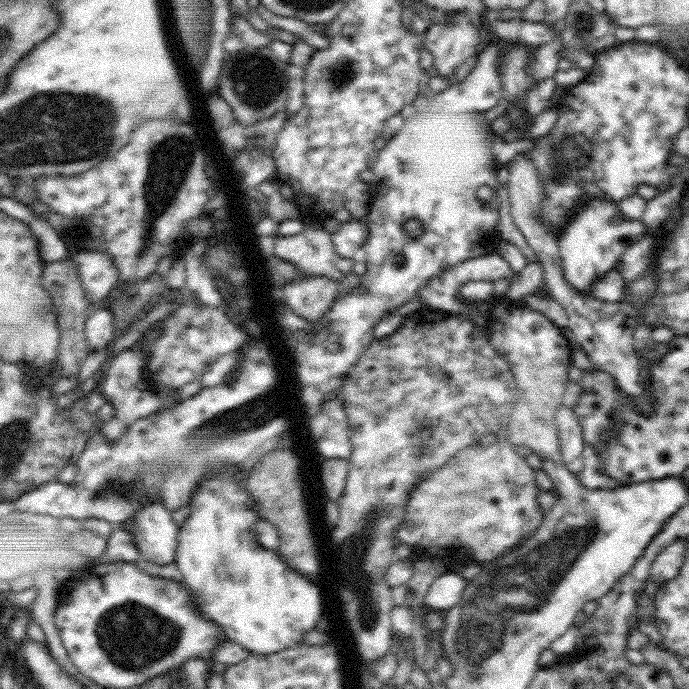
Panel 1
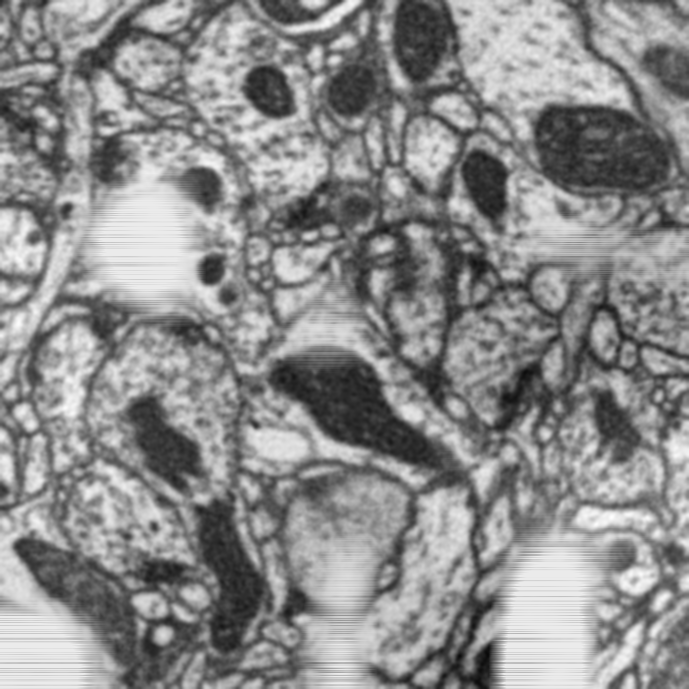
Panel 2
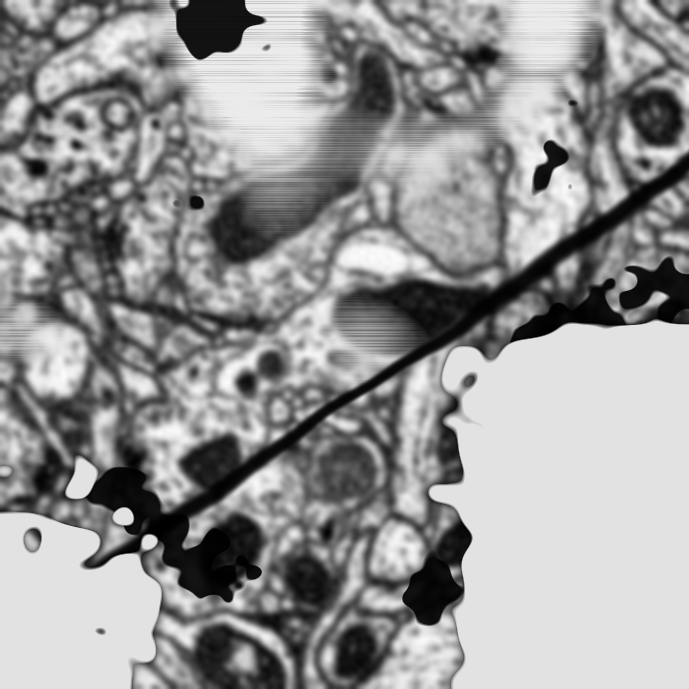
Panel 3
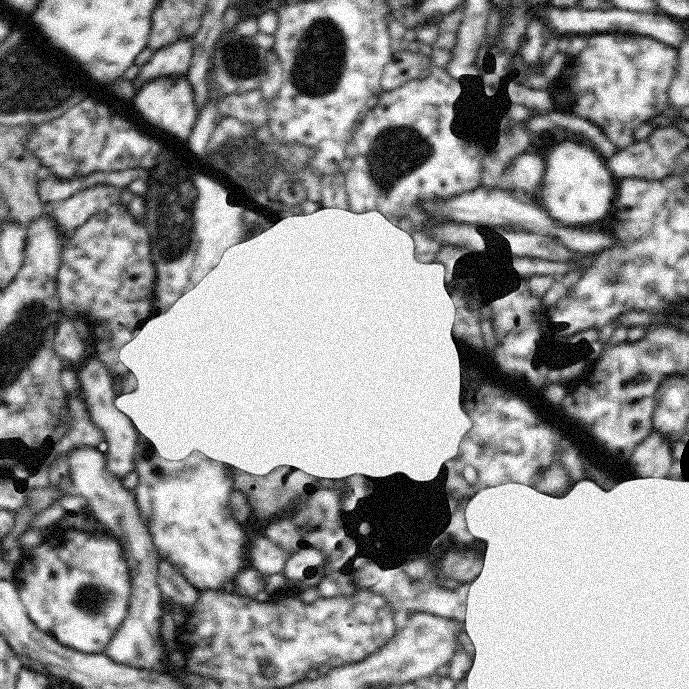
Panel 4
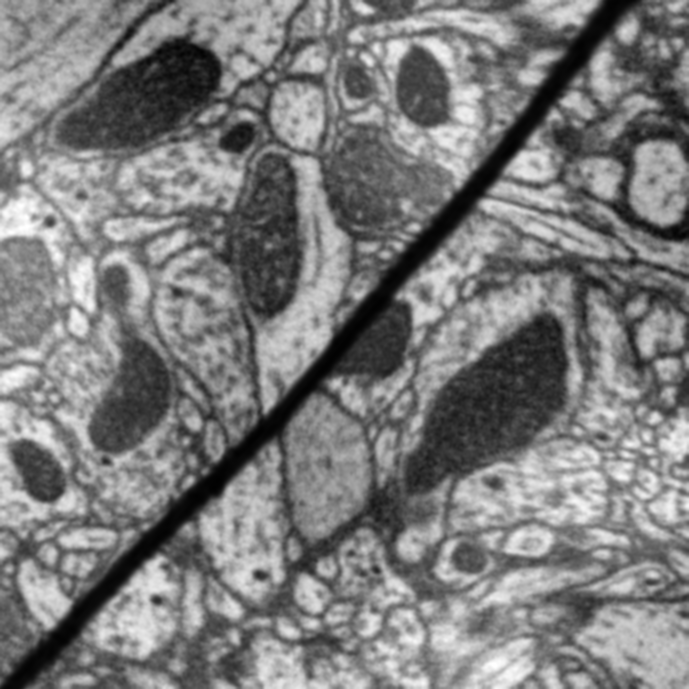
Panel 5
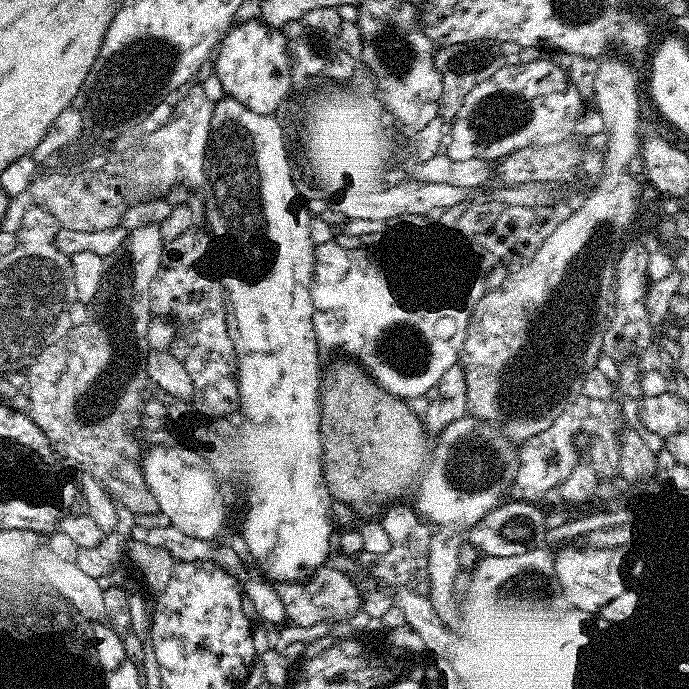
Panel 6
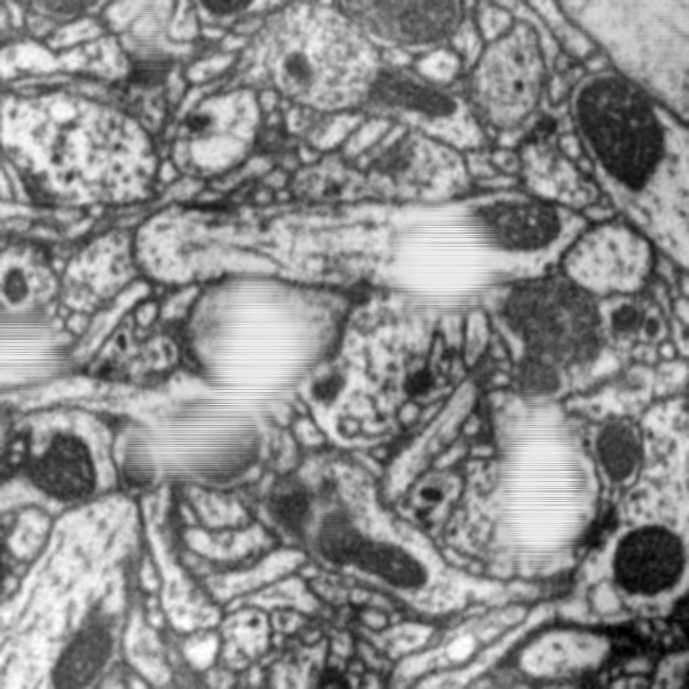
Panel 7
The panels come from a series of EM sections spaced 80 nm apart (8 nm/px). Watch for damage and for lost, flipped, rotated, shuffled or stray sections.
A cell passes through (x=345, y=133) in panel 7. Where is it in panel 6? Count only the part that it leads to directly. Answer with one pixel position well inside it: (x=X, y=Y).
(x=169, y=373)

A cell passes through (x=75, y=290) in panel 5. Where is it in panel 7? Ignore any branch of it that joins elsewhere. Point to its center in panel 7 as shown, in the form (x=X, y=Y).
(x=441, y=66)

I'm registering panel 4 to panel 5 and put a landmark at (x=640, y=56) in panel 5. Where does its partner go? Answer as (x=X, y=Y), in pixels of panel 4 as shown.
(x=548, y=53)

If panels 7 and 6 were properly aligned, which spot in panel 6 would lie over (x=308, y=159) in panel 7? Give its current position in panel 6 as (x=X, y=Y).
(x=193, y=383)

